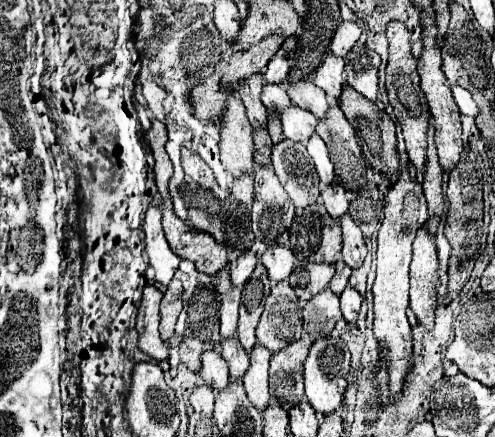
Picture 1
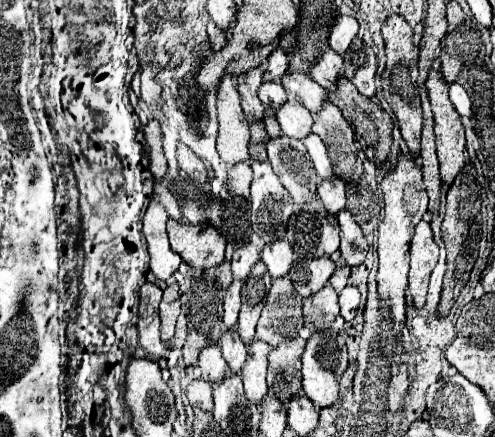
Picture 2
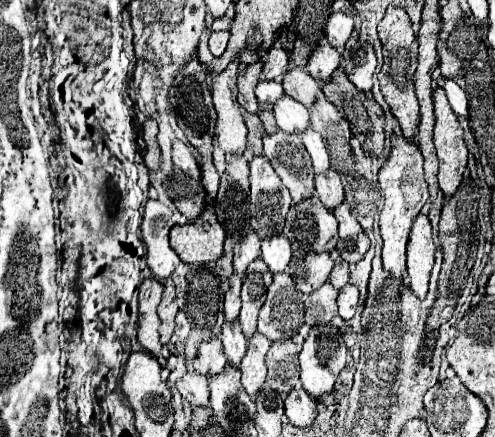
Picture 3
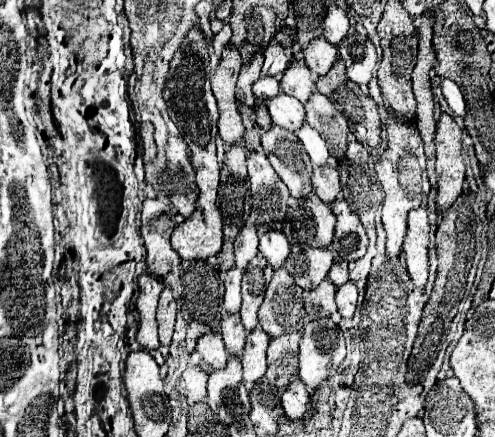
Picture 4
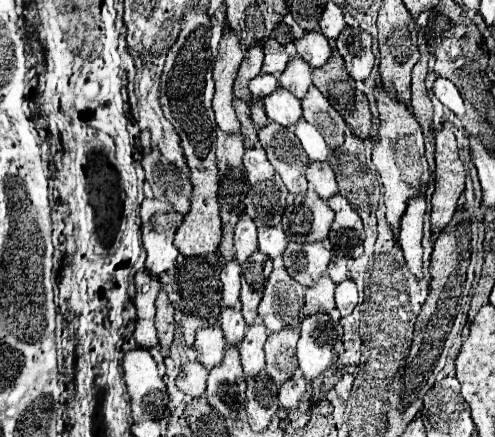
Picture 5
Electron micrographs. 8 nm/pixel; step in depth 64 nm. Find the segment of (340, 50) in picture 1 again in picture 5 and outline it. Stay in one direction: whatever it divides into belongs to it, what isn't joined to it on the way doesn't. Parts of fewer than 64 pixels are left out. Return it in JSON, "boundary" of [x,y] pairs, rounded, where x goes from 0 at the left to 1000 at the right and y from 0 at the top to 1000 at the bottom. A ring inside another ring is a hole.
{"boundary":[[[663,5],[655,27],[651,27],[651,41],[646,41],[646,69],[651,69],[651,78],[667,96],[675,96],[695,64],[699,64],[699,50],[695,50],[691,23],[675,5]]]}

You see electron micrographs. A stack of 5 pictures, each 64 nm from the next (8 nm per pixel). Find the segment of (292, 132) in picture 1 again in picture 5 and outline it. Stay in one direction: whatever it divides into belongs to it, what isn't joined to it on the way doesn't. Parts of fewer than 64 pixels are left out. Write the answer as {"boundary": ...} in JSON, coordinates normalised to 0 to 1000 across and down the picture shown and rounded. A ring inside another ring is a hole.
{"boundary":[[[562,201],[545,220],[537,220],[533,224],[533,247],[537,247],[541,270],[549,279],[562,279],[574,293],[594,288],[610,270],[606,229],[574,201]]]}

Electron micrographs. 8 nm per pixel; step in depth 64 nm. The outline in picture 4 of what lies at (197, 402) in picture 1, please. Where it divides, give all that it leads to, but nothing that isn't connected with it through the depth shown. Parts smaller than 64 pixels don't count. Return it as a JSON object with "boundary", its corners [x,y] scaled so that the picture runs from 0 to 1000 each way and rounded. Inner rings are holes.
{"boundary":[[[376,842],[364,870],[356,874],[356,892],[376,906],[384,920],[412,920],[416,915],[416,870],[420,856],[404,842]]]}

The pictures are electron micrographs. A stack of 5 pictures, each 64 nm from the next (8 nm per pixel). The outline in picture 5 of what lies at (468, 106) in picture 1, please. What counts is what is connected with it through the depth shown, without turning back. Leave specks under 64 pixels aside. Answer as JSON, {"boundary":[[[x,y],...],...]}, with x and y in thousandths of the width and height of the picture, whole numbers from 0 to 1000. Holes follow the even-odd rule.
{"boundary":[[[881,178],[877,188],[877,215],[885,220],[885,229],[905,243],[925,270],[937,265],[937,233],[933,233],[933,220],[925,211],[925,201],[901,183],[901,178]]]}

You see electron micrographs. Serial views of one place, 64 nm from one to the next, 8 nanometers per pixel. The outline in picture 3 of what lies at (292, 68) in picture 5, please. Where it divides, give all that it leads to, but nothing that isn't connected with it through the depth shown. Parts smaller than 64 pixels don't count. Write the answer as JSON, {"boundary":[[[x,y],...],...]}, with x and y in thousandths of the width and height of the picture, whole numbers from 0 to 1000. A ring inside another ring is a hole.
{"boundary":[[[594,156],[586,165],[574,165],[570,197],[574,197],[574,211],[582,220],[590,220],[594,229],[602,229],[618,247],[630,247],[634,243],[638,220],[651,206],[646,192],[622,169],[618,156]]]}

